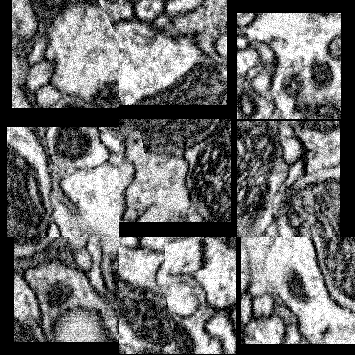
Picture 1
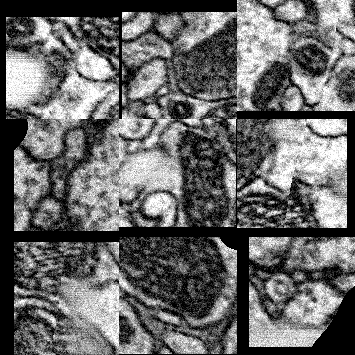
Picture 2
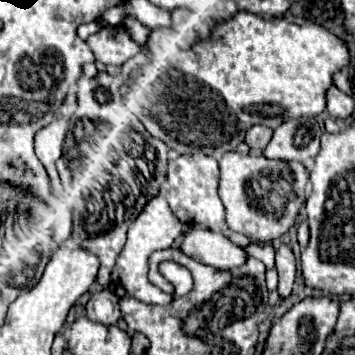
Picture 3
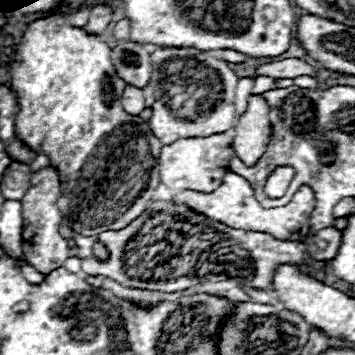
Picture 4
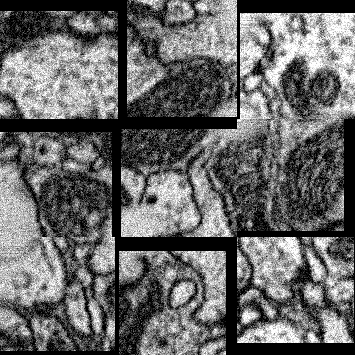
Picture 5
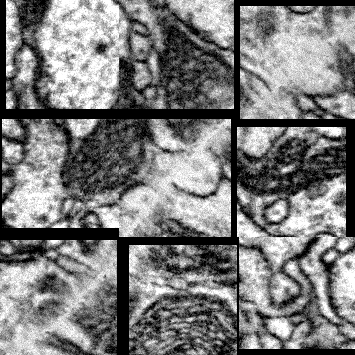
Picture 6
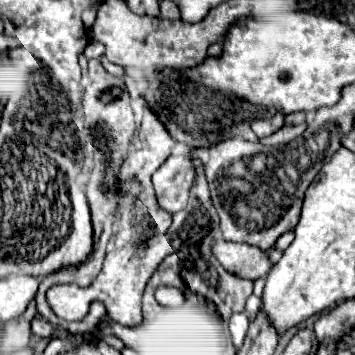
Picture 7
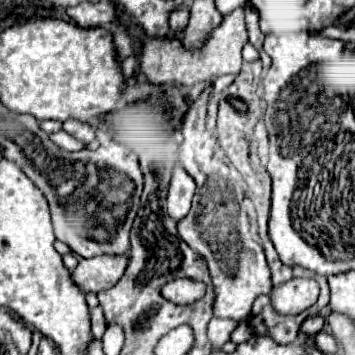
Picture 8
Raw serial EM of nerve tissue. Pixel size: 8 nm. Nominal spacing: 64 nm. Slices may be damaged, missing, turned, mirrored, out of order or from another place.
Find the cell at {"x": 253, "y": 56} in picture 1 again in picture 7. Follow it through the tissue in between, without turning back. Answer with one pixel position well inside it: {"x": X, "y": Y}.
{"x": 131, "y": 40}

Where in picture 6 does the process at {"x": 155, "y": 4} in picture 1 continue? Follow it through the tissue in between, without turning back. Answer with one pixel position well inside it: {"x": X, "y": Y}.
{"x": 13, "y": 151}

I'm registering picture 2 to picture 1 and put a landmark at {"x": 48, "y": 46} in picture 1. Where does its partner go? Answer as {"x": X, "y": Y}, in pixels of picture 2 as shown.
{"x": 253, "y": 9}

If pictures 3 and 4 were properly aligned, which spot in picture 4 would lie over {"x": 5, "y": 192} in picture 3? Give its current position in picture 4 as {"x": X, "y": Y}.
{"x": 201, "y": 344}

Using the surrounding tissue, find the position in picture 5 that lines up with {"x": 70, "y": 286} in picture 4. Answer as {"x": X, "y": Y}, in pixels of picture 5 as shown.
{"x": 279, "y": 74}

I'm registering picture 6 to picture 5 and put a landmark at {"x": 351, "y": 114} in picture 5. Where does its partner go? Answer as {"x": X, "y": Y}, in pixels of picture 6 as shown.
{"x": 82, "y": 336}

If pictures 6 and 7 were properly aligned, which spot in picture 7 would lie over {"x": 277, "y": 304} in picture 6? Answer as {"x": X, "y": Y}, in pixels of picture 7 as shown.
{"x": 58, "y": 295}

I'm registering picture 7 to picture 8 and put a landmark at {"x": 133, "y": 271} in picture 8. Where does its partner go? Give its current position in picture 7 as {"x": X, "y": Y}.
{"x": 215, "y": 263}

